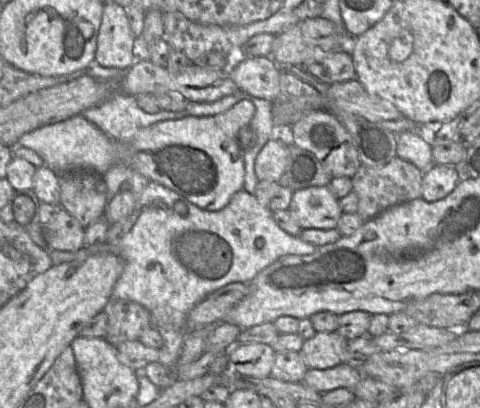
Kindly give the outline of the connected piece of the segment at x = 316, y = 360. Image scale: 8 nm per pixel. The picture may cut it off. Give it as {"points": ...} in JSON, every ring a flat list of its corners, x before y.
{"points":[[316,332,309,339,304,340,301,354,309,369,328,369,345,362,348,339,334,332]]}

